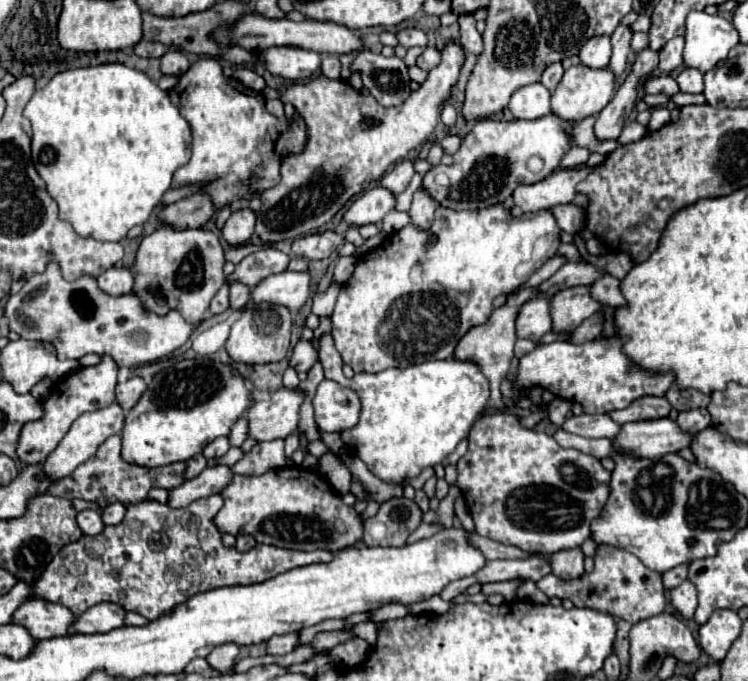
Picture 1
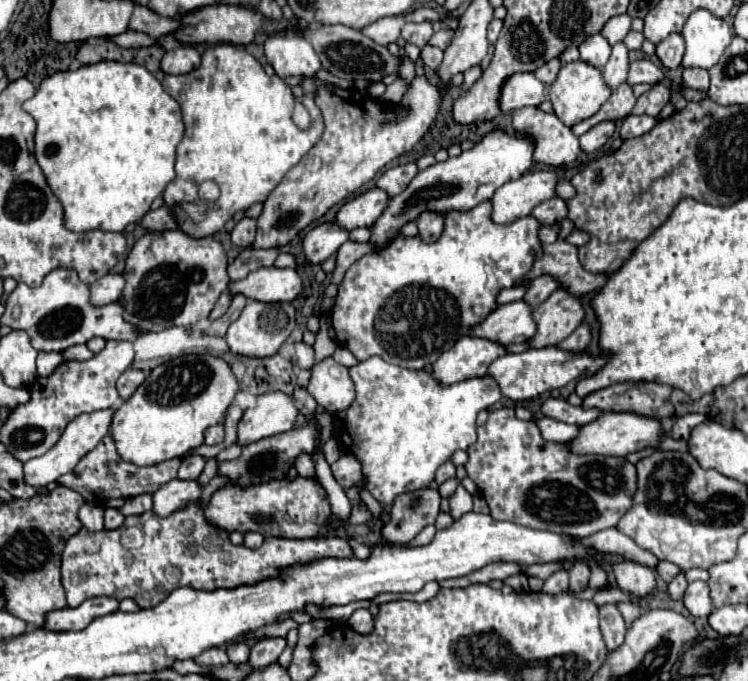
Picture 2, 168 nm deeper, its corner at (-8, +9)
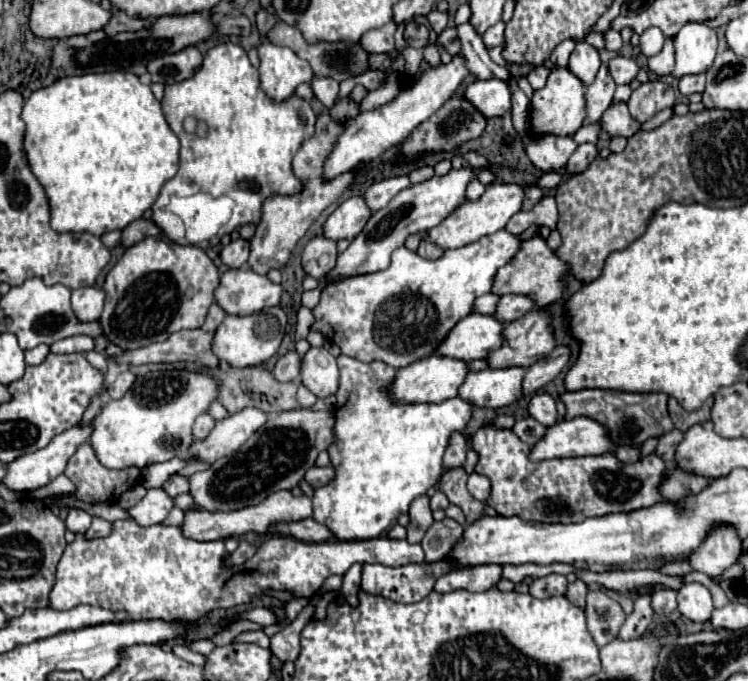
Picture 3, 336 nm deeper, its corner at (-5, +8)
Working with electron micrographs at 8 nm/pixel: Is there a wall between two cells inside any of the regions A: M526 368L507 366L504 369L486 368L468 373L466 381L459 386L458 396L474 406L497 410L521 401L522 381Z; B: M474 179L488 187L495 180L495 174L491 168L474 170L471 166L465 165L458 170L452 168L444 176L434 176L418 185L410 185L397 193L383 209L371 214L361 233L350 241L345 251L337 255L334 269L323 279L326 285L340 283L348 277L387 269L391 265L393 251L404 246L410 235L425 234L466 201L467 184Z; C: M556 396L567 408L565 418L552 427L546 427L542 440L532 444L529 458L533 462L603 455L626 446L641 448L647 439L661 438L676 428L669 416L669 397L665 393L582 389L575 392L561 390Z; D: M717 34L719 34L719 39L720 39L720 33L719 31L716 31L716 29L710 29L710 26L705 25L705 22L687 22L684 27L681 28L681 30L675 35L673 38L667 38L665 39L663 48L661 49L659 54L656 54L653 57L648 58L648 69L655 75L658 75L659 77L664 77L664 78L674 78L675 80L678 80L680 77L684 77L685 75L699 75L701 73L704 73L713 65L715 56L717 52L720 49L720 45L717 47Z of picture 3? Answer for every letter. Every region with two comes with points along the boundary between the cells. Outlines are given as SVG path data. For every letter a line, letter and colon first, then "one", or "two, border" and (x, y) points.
A: one
B: one
C: two, border (564, 419), (588, 416), (596, 420), (604, 428), (613, 450)
D: two, border (673, 38), (674, 66), (669, 74), (670, 76)

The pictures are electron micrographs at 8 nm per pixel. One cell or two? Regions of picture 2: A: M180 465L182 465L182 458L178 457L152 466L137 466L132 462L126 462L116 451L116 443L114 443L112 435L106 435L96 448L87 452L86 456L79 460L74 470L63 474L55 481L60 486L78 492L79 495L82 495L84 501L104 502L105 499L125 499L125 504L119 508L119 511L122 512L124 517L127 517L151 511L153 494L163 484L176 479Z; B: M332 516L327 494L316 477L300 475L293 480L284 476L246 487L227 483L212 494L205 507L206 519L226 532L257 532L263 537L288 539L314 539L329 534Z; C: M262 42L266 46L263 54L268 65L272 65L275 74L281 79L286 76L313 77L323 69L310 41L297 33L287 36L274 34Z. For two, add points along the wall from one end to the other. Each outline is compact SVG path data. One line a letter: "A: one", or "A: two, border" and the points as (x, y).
A: two, border (152, 495), (144, 492), (125, 499)
B: one
C: one

